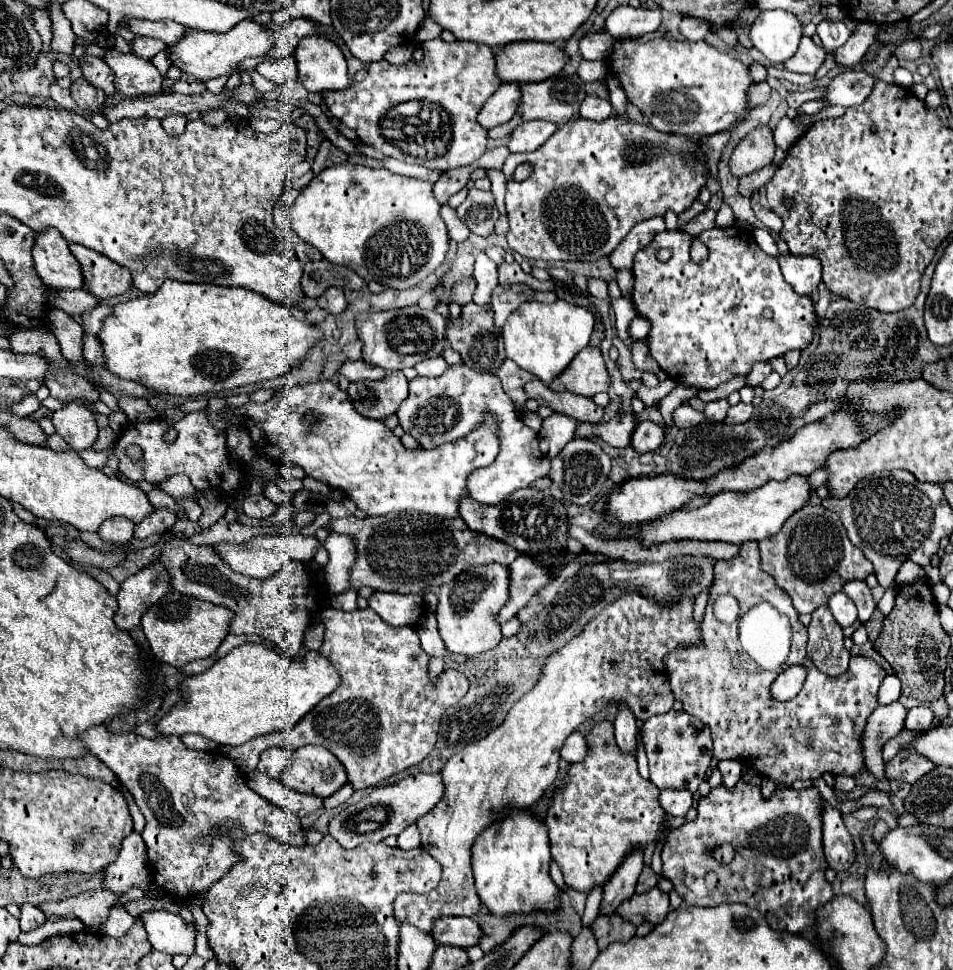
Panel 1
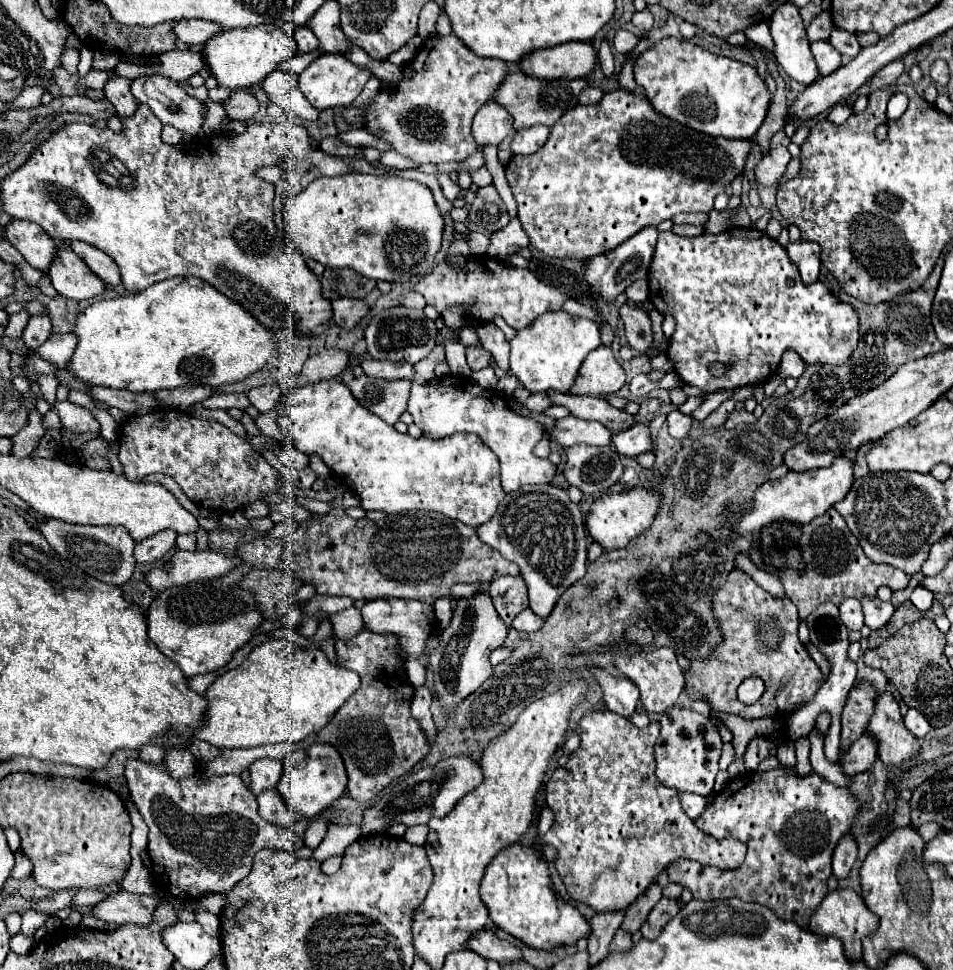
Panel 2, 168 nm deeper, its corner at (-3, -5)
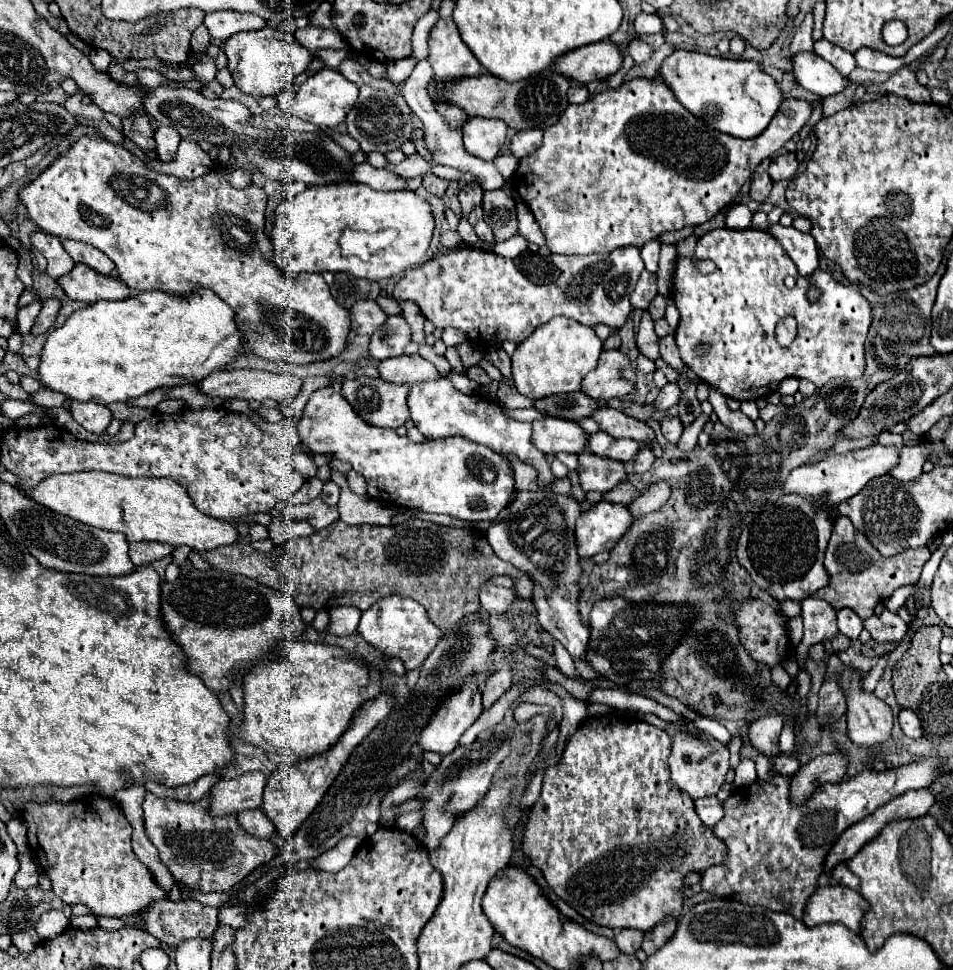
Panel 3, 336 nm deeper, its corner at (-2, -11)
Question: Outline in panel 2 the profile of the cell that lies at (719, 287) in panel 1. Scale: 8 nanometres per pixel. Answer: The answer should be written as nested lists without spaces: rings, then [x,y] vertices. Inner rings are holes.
[[[734,227],[718,235],[698,237],[678,237],[670,231],[660,233],[648,279],[654,307],[662,315],[670,313],[676,319],[676,333],[668,347],[674,371],[682,381],[706,393],[764,385],[776,373],[786,349],[796,351],[804,363],[844,365],[860,339],[858,313],[854,307],[838,301],[822,281],[804,285],[796,265],[786,257],[786,249],[754,227]],[[714,363],[728,367],[724,375],[714,377],[710,373],[710,365]]]

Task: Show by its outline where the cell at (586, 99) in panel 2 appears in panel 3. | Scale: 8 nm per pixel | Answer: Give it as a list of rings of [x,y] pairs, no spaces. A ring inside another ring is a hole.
[[[575,85],[569,89],[567,97],[569,97],[569,103],[585,103],[589,101],[589,91],[585,85]]]

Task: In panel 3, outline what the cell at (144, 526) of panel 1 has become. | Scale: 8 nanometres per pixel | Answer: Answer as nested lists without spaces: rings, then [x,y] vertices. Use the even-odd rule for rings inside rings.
[[[141,541],[141,543],[131,543],[129,545],[129,557],[133,565],[151,565],[153,561],[159,561],[175,551],[173,545],[167,543],[153,543],[153,541]]]

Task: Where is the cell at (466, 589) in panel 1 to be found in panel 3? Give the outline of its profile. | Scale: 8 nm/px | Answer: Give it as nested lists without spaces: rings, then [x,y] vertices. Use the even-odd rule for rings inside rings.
[[[471,675],[471,679],[467,679],[461,687],[457,687],[457,691],[453,691],[453,695],[447,695],[445,703],[441,703],[441,707],[437,707],[437,715],[433,715],[433,719],[429,719],[429,727],[425,727],[425,731],[421,731],[419,747],[429,749],[429,751],[437,751],[441,755],[451,753],[459,745],[459,737],[483,713],[481,701],[483,701],[483,693],[481,693],[479,679],[477,679],[477,675]]]

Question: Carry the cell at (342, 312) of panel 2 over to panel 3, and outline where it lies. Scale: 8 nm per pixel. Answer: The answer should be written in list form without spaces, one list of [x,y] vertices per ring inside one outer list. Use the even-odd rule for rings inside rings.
[[[357,301],[351,307],[351,331],[357,335],[373,335],[387,319],[387,313],[375,301]]]

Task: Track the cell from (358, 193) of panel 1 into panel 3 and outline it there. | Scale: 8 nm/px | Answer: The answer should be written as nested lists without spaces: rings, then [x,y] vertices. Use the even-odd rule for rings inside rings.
[[[329,183],[307,187],[305,193],[295,195],[283,201],[277,207],[277,221],[273,227],[273,249],[275,265],[291,277],[297,277],[303,271],[323,273],[323,271],[347,271],[355,277],[369,281],[383,281],[405,271],[419,267],[425,259],[425,253],[431,243],[435,229],[435,219],[431,207],[415,191],[373,191],[361,183]],[[345,229],[375,233],[381,229],[395,229],[397,235],[389,247],[377,251],[369,261],[363,261],[355,255],[343,257],[339,239]]]

